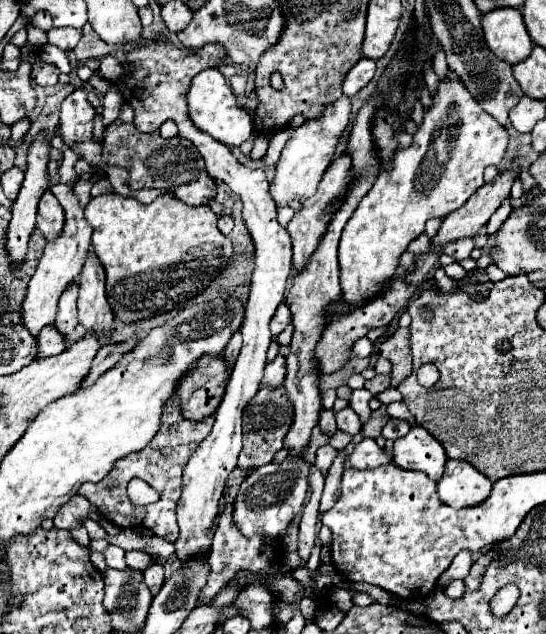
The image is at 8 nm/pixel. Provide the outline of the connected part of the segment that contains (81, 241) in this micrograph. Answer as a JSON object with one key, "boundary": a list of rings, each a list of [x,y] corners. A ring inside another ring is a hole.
{"boundary":[[[53,185],[51,187],[53,195],[59,199],[63,211],[65,211],[65,229],[61,233],[61,237],[53,243],[49,243],[43,251],[43,257],[39,259],[37,271],[33,273],[29,285],[27,285],[27,293],[23,297],[23,305],[21,305],[21,325],[31,333],[37,335],[43,327],[53,325],[55,315],[57,315],[57,303],[61,293],[67,289],[69,281],[75,281],[83,269],[87,251],[89,251],[89,237],[91,237],[91,229],[83,217],[83,207],[77,203],[71,185]]]}

